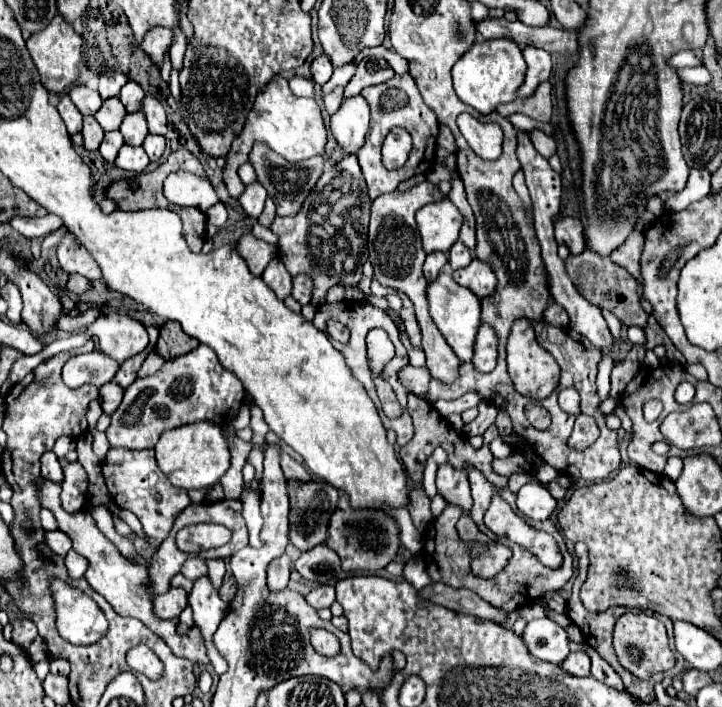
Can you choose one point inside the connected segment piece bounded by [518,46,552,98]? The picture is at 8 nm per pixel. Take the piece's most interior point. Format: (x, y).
(539, 64)

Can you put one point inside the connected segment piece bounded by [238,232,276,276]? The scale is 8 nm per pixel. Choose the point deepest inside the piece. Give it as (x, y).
(258, 253)

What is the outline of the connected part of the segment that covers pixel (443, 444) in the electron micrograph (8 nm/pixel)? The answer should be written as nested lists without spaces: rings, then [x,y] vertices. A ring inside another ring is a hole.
[[[410,394],[410,398],[408,398],[408,414],[410,414],[412,420],[414,420],[414,438],[412,438],[410,444],[406,444],[406,446],[400,450],[400,460],[402,460],[404,468],[408,470],[408,476],[410,476],[414,482],[422,482],[422,472],[424,472],[424,466],[426,466],[426,458],[436,450],[436,446],[440,446],[440,448],[444,448],[446,454],[448,454],[448,464],[454,466],[456,470],[464,470],[464,472],[466,472],[466,464],[468,464],[468,466],[480,470],[480,472],[486,476],[486,480],[492,482],[494,486],[506,488],[508,480],[502,478],[502,476],[498,476],[498,474],[494,474],[494,470],[492,470],[492,466],[490,466],[490,462],[492,462],[494,456],[490,454],[488,444],[490,444],[490,440],[494,440],[494,438],[498,436],[498,428],[496,428],[494,424],[488,428],[488,436],[486,436],[486,440],[484,440],[484,446],[476,450],[476,448],[470,446],[468,438],[466,438],[462,432],[454,430],[454,428],[450,426],[450,422],[448,422],[446,418],[442,418],[442,416],[438,414],[438,410],[432,408],[430,402],[418,398],[416,394]]]

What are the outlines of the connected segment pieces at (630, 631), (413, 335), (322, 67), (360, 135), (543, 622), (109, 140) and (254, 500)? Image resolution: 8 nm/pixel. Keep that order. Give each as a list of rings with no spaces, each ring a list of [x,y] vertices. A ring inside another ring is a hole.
[[[626,612],[618,622],[616,622],[616,630],[614,630],[614,648],[618,660],[622,662],[622,666],[626,668],[632,675],[642,680],[648,680],[655,673],[670,670],[674,666],[674,660],[658,660],[658,658],[674,658],[670,646],[668,646],[668,632],[666,626],[654,618],[654,616],[646,616],[646,614],[632,614]],[[628,646],[634,646],[642,652],[641,661],[632,660]]]
[[[400,294],[402,300],[404,300],[404,308],[402,308],[402,322],[406,326],[406,332],[412,340],[412,344],[418,348],[420,346],[420,340],[422,340],[422,334],[420,334],[420,326],[418,326],[418,320],[414,316],[414,306],[410,302],[410,298],[406,294]]]
[[[324,54],[314,58],[312,62],[312,78],[316,84],[326,84],[332,76],[332,66],[330,66],[330,58],[326,58]]]
[[[362,94],[346,98],[340,106],[340,110],[332,116],[330,128],[334,138],[350,150],[350,154],[358,152],[358,148],[364,142],[366,130],[370,124],[370,106],[362,98]]]
[[[548,618],[528,622],[522,640],[530,654],[544,662],[562,664],[570,654],[566,630]]]
[[[118,130],[106,134],[104,140],[102,140],[102,144],[100,144],[100,154],[102,154],[102,158],[104,158],[106,162],[114,162],[118,150],[122,148],[122,144],[124,144],[124,142],[122,142],[122,134],[120,134]]]
[[[244,482],[244,490],[242,490],[242,504],[244,504],[244,520],[249,531],[249,545],[253,548],[262,547],[260,540],[260,532],[264,526],[264,520],[260,516],[260,500],[258,500],[258,492],[252,488],[250,482]]]

